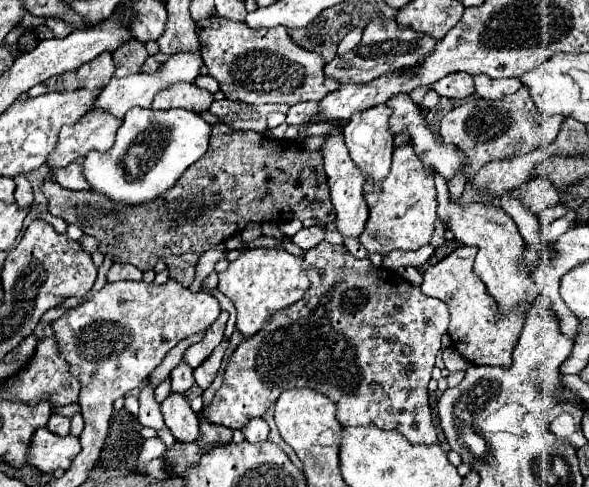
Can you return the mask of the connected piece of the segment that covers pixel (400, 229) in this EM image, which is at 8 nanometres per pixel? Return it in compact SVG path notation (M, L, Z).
M407 143L393 151L391 171L381 185L381 193L375 193L371 185L365 185L365 201L369 207L369 219L365 231L359 237L359 243L369 253L389 255L395 249L423 247L431 241L437 221L437 199L433 169L427 169L413 153L413 147Z

